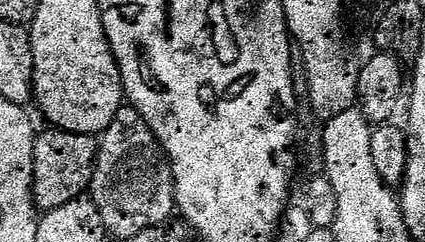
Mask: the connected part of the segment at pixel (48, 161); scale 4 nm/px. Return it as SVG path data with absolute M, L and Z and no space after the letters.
M46 129L39 132L35 139L40 142L40 147L32 147L32 197L37 208L49 211L58 205L66 205L66 201L75 199L87 188L96 164L97 140L91 135L79 135L59 129Z

